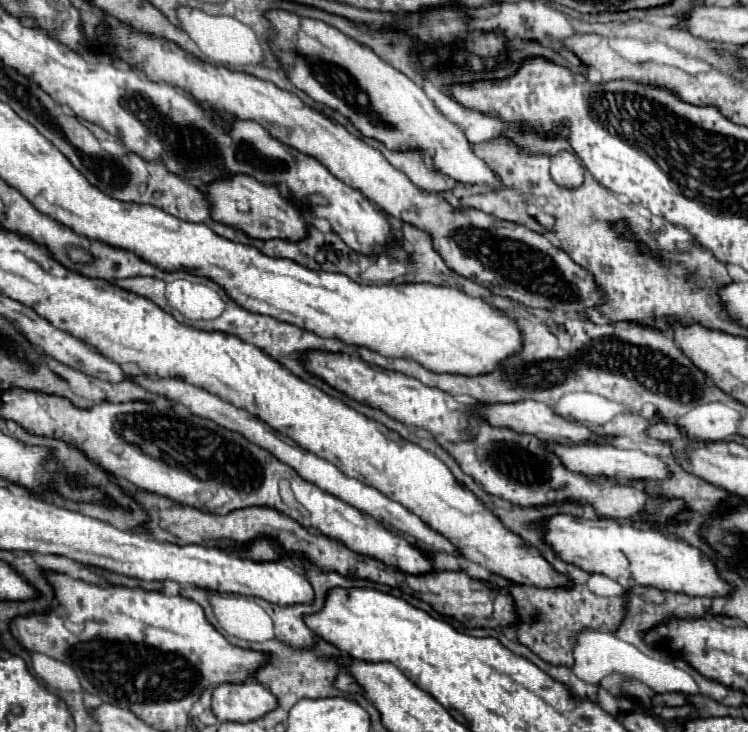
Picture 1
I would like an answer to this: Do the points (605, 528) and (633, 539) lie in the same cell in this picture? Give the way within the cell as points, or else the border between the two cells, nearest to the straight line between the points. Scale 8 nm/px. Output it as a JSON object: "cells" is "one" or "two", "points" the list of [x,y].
{"cells":"one","points":[[614,536]]}

